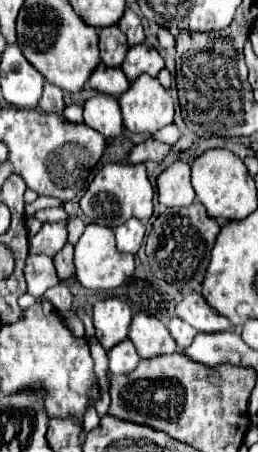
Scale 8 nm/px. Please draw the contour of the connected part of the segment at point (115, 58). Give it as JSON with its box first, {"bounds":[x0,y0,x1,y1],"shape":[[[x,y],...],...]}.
{"bounds":[100,27,130,67],"shape":[[[118,27],[100,29],[100,59],[108,67],[120,67],[126,59],[130,45]]]}

